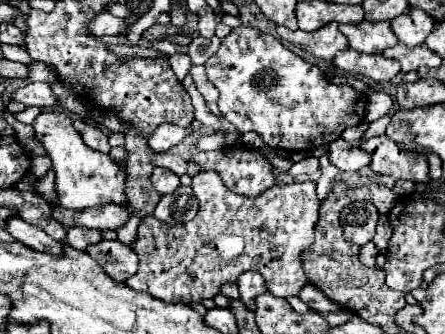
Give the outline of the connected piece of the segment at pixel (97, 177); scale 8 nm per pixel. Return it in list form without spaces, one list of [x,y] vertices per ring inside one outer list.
[[[59,110],[41,112],[33,122],[33,128],[35,128],[35,136],[41,140],[41,144],[51,156],[57,176],[59,204],[63,208],[81,212],[85,208],[95,208],[105,204],[117,204],[117,206],[129,204],[125,194],[125,180],[127,180],[125,166],[115,164],[109,154],[101,154],[97,150],[87,148],[79,138],[79,132],[75,130],[69,114]]]

